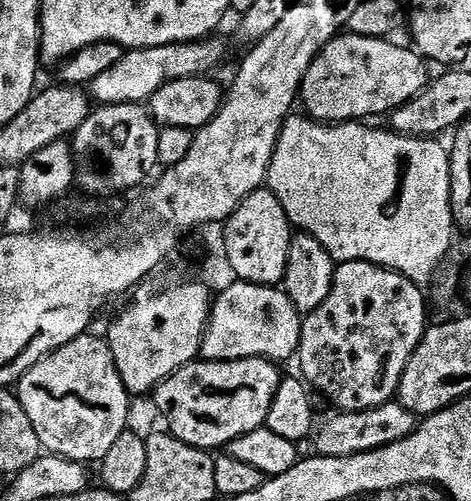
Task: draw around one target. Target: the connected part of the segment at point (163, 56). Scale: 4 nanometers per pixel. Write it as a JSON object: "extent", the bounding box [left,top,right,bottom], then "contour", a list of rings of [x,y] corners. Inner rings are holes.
{"extent":[91,35,225,105],"contour":[[[214,35],[203,41],[128,50],[111,71],[103,71],[91,83],[92,100],[101,105],[136,105],[148,102],[155,91],[172,80],[212,74],[212,69],[225,57],[225,45],[219,38]]]}

